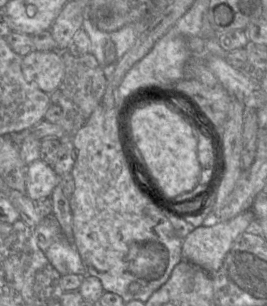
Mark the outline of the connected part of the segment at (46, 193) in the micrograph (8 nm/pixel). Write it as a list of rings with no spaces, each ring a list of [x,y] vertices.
[[[37,159],[27,166],[26,195],[33,201],[50,197],[59,183],[60,176],[42,159]]]

